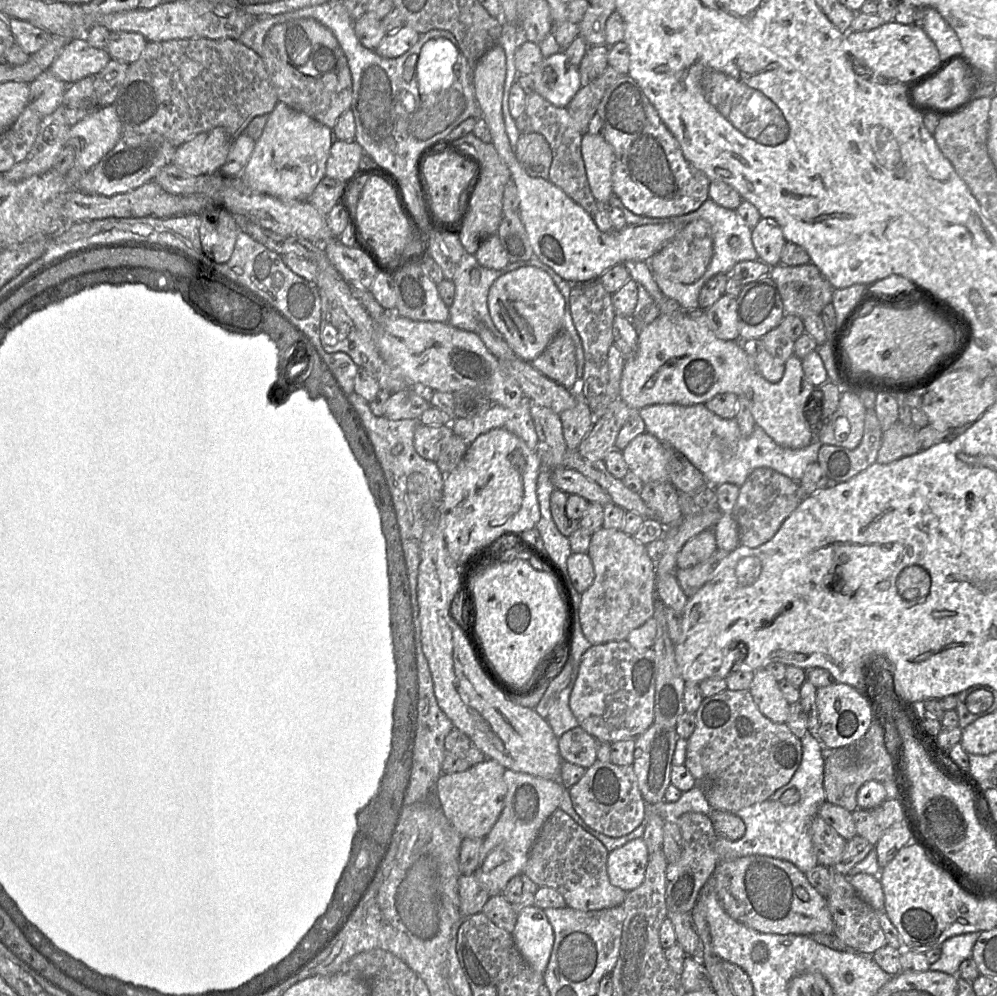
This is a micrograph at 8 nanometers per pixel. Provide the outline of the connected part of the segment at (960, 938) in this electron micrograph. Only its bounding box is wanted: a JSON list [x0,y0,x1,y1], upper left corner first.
[929,932,980,976]

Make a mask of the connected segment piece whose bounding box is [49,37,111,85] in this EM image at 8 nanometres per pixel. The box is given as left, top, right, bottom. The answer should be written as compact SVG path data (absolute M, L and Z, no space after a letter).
M84 37L69 41L49 70L67 85L100 72L111 57L106 49L94 48Z

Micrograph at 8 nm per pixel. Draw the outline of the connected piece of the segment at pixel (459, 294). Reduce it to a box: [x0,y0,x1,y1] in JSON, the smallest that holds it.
[448,253,581,345]

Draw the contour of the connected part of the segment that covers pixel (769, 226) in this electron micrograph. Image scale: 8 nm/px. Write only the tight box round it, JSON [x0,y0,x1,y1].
[752,218,786,267]

